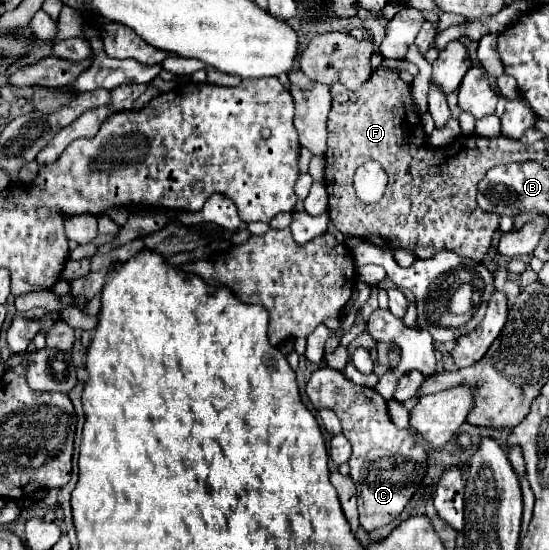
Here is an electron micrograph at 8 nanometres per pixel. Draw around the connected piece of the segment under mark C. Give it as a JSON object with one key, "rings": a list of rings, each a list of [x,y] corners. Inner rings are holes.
{"rings":[[[319,368],[311,374],[305,394],[309,402],[321,410],[333,410],[343,426],[345,438],[351,442],[351,478],[357,486],[359,498],[359,520],[365,532],[373,532],[381,526],[393,522],[411,500],[411,496],[421,486],[427,468],[429,468],[429,454],[419,440],[415,440],[411,430],[397,428],[389,414],[385,398],[365,386],[357,386],[349,382],[343,372],[333,368]]]}

